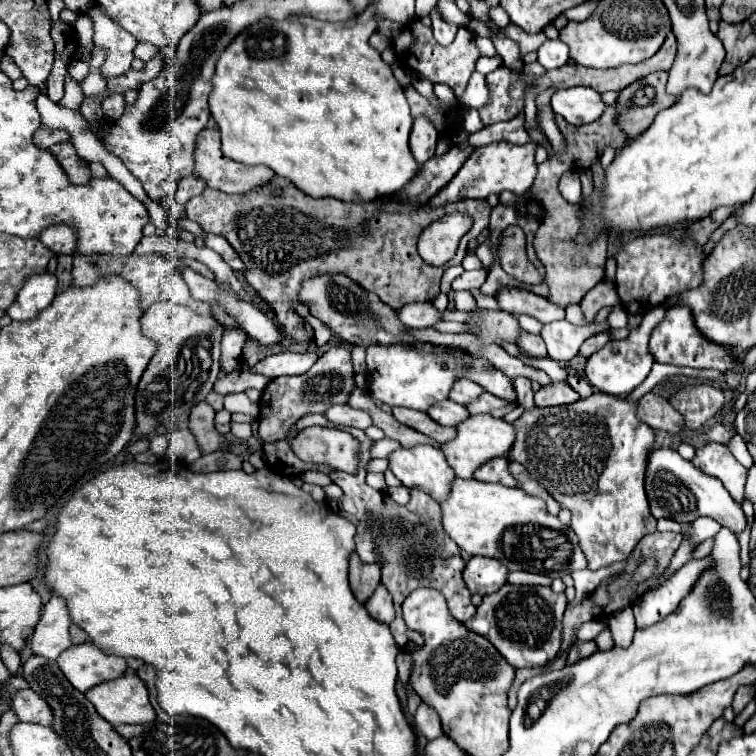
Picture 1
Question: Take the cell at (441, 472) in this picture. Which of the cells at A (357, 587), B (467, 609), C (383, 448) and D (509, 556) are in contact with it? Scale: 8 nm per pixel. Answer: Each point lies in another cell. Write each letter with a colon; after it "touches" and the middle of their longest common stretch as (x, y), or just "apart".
A: apart
B: touches (426, 493)
C: touches (393, 451)
D: touches (449, 490)

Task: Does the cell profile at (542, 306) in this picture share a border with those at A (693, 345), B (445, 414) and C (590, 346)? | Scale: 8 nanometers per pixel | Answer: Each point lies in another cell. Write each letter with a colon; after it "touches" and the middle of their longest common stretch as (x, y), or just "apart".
A: apart
B: apart
C: apart

